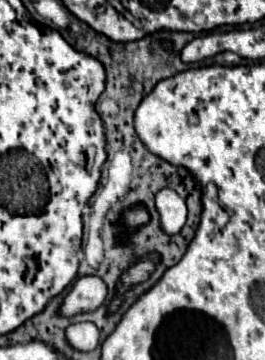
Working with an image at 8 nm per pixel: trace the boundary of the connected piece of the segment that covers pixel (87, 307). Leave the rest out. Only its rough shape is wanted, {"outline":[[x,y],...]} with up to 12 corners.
{"outline":[[82,276],[59,312],[71,317],[104,304],[106,284]]}

